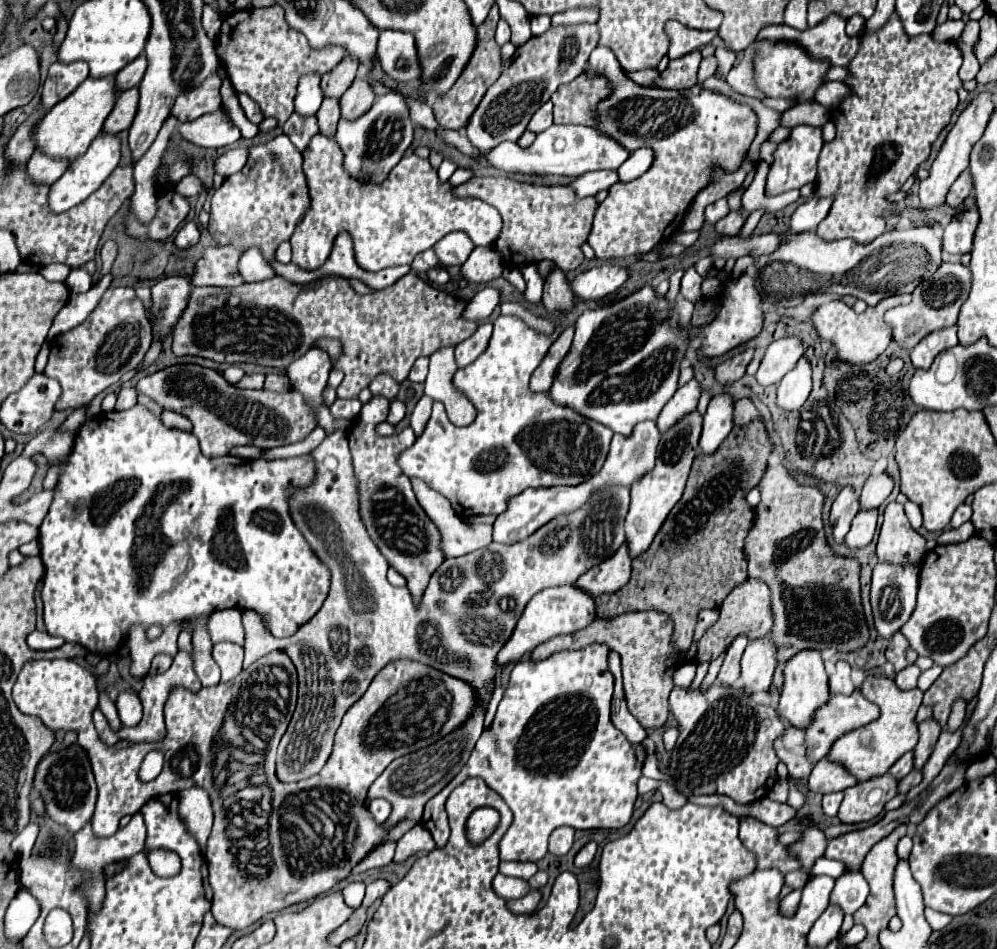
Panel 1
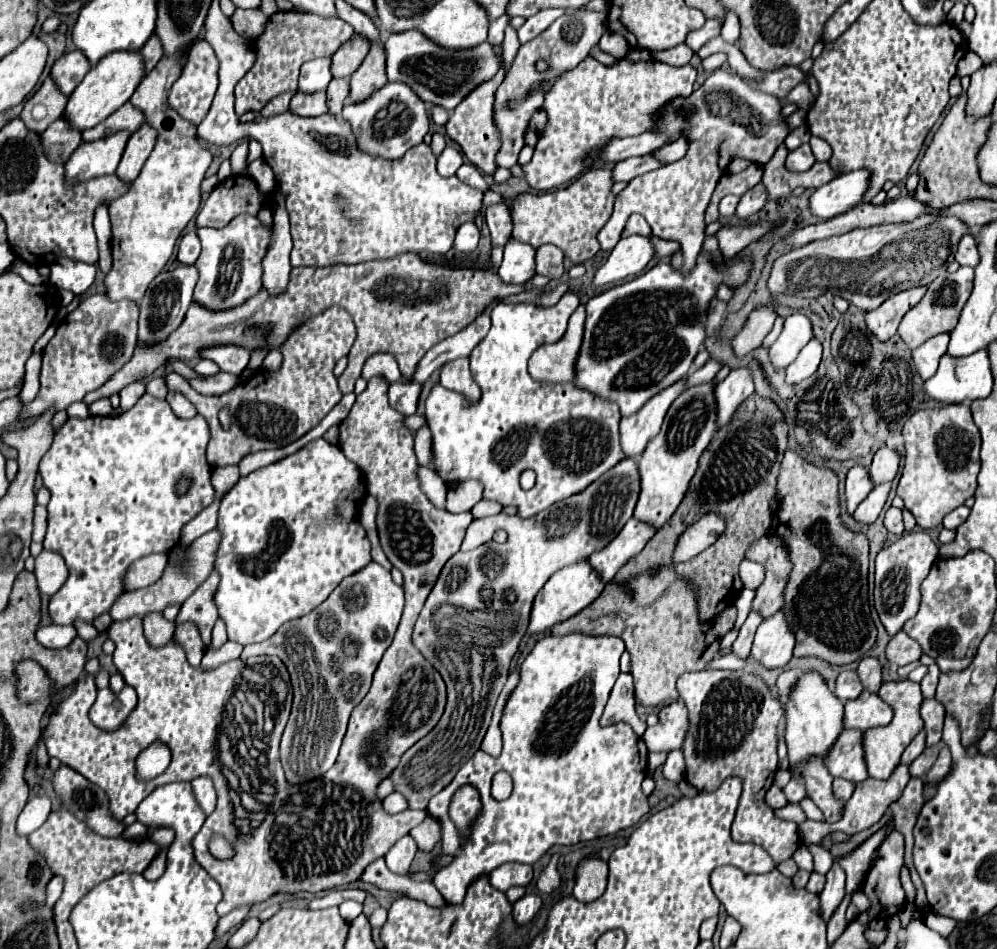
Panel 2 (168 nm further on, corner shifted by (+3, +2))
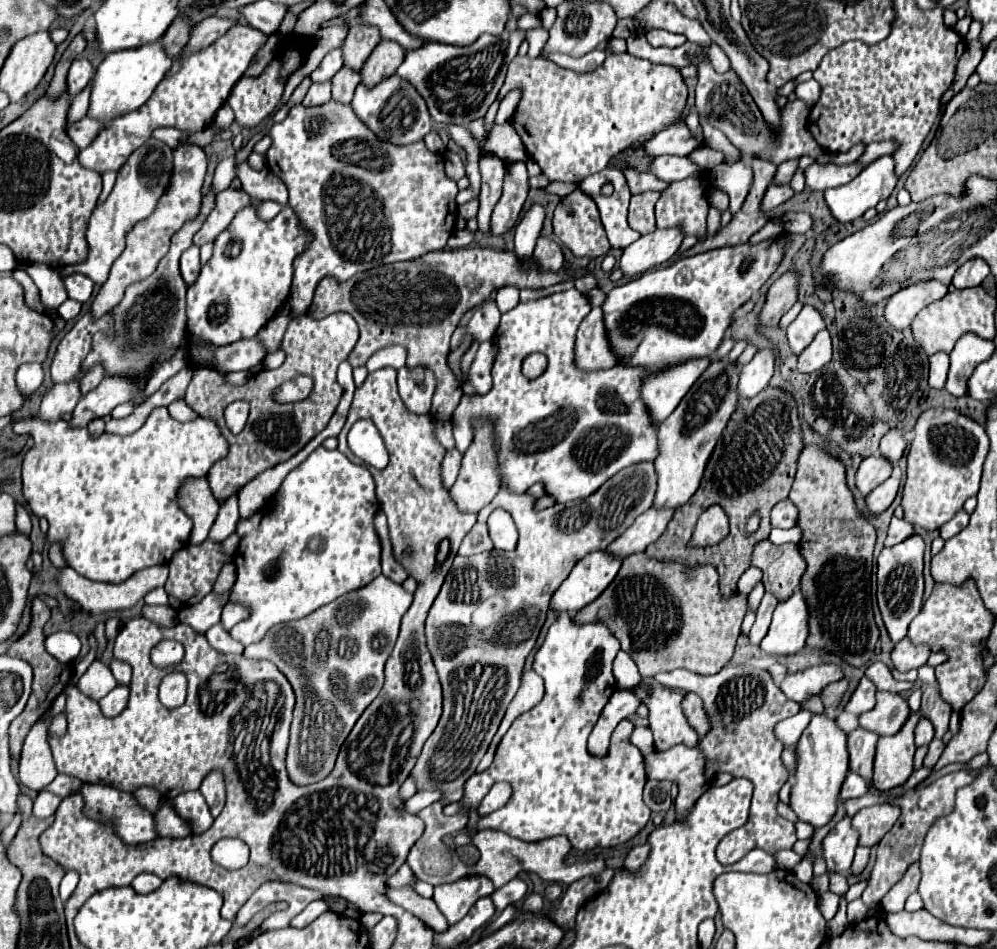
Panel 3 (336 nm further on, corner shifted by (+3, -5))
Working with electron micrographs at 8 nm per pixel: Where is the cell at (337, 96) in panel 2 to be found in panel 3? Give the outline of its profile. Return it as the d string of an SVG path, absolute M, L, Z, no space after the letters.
M341 67L341 71L337 71L337 75L331 79L333 99L339 99L341 103L351 103L355 87L359 85L359 81L361 81L359 71L353 71L349 67Z

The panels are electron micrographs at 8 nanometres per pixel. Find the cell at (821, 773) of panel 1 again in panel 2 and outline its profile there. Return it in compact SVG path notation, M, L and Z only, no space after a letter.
M843 730L833 748L827 750L825 766L833 778L853 780L857 784L869 776L863 760L861 736L863 732L859 730Z

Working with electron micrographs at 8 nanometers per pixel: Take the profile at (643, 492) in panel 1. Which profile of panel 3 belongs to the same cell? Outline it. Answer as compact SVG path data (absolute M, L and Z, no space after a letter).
M713 361L707 371L693 383L689 393L681 399L677 409L659 425L659 457L655 459L655 467L659 473L655 507L671 507L677 509L685 505L691 495L699 489L705 465L729 421L733 411L737 409L737 383L741 369L727 361Z

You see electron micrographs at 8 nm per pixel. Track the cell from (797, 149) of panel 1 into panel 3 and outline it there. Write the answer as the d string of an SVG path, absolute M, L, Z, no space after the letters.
M813 163L811 167L805 169L805 177L807 177L807 185L811 189L829 189L829 187L839 187L845 185L849 181L855 179L855 175L859 175L863 171L861 163L849 163L849 165L819 165Z

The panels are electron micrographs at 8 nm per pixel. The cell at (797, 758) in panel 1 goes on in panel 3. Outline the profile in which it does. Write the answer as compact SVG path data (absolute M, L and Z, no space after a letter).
M953 771L953 773L937 777L935 781L925 785L923 789L907 789L897 797L887 797L883 793L879 793L879 795L877 793L865 793L863 797L845 801L845 809L847 809L849 817L853 817L855 811L859 811L861 807L871 807L871 805L877 805L877 803L879 805L883 805L883 803L897 805L901 810L900 817L892 829L879 842L879 847L877 847L877 859L875 859L873 871L871 871L871 877L867 881L867 889L863 891L863 897L861 897L865 905L869 905L869 907L877 905L885 897L885 893L901 879L901 875L907 871L907 867L911 863L919 861L921 845L923 845L923 839L925 839L929 827L941 815L949 815L949 811L953 811L957 789L965 787L969 783L973 783L973 773L969 773L969 771Z

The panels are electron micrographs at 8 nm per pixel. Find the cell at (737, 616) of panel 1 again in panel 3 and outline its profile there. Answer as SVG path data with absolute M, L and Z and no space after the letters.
M761 541L755 545L751 563L763 571L765 589L775 593L781 601L793 595L805 573L805 559L801 559L793 543L775 547L769 541Z

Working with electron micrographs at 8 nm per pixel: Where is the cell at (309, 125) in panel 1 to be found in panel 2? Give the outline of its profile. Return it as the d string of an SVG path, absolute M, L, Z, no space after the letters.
M297 92L291 98L289 112L297 114L297 116L321 116L321 114L325 114L327 112L325 92L317 92L317 94L301 94L301 92Z

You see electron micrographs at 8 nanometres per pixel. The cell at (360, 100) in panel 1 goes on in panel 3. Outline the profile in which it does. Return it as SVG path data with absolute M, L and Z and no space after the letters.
M381 41L373 49L373 53L365 61L365 65L361 67L361 83L365 87L373 87L373 85L381 83L383 79L391 77L397 71L397 67L403 63L403 59L405 59L405 49L399 43Z

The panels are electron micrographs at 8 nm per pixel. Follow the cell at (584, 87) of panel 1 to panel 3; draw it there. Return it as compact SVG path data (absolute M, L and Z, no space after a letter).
M629 53L607 55L601 67L591 73L575 73L539 57L531 59L517 55L509 65L505 83L499 91L499 101L513 89L521 89L521 101L513 111L511 125L521 135L527 155L535 163L539 163L541 171L551 181L575 185L579 185L587 175L605 169L615 155L625 151L639 137L677 123L687 103L687 85L683 83L683 77L675 67L657 65Z

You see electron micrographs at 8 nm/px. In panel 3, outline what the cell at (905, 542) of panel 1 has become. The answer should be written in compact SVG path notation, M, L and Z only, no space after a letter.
M893 517L891 523L889 523L889 533L887 533L887 539L885 539L885 547L893 547L893 545L901 543L905 537L909 537L913 533L915 533L915 529L909 521Z

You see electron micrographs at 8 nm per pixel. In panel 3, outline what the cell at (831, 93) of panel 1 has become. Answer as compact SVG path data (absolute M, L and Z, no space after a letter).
M811 79L811 81L807 81L807 83L801 83L801 85L795 89L795 93L797 93L797 97L807 103L809 107L813 107L813 105L817 103L817 99L820 98L821 87L819 87L819 83L817 83L815 79Z

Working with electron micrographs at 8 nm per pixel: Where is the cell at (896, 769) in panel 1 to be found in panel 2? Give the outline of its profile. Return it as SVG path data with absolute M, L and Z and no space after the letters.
M919 732L917 738L913 738L913 742L905 748L901 756L901 764L911 764L923 750L925 750L925 732Z

